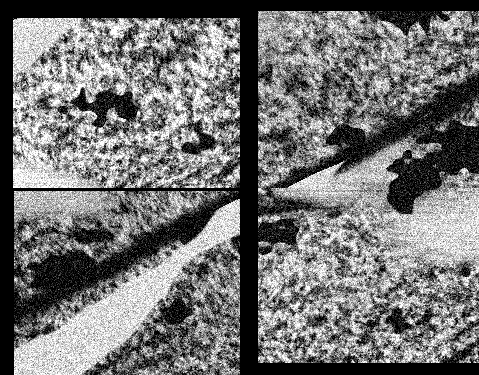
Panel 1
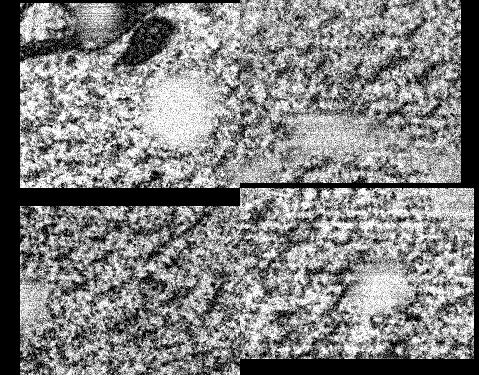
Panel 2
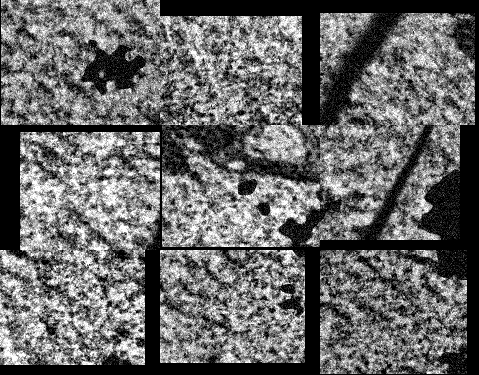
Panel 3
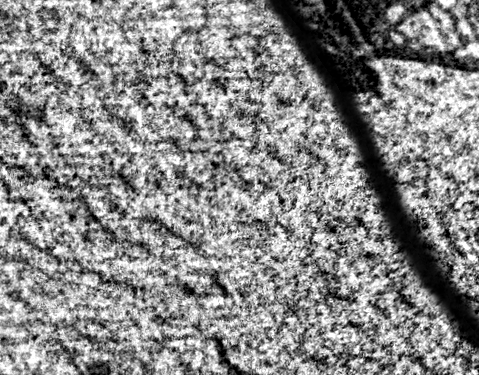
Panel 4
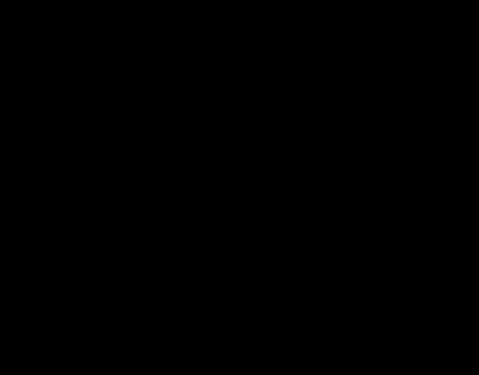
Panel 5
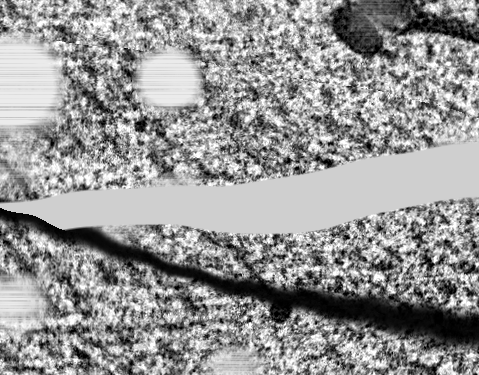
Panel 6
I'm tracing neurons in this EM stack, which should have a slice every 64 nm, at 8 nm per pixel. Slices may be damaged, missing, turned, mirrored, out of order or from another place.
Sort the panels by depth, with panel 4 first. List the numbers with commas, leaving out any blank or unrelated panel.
4, 6, 2, 3, 1

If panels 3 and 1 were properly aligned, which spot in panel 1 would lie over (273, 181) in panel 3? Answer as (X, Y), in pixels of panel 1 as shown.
(296, 216)

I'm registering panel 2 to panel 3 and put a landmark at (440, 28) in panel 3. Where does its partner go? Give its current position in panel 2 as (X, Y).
(188, 19)

